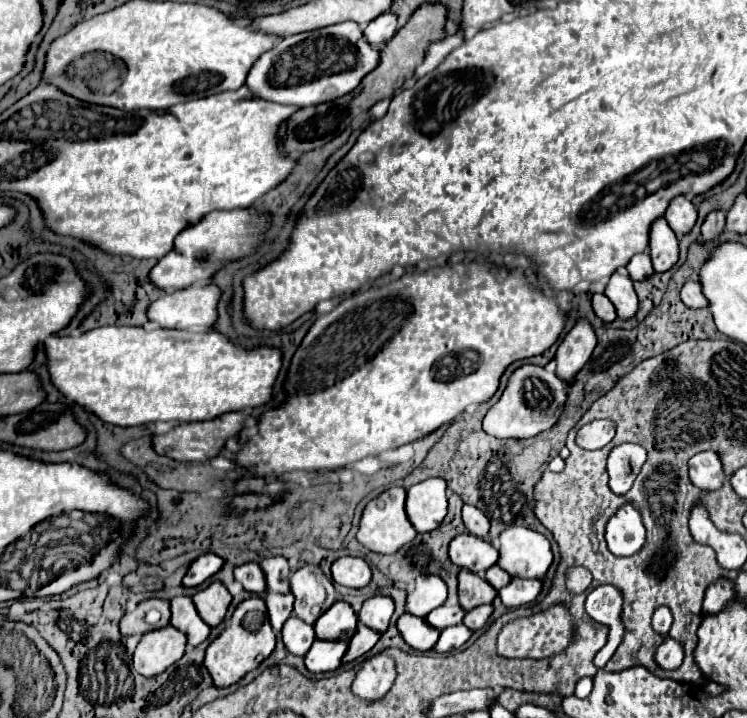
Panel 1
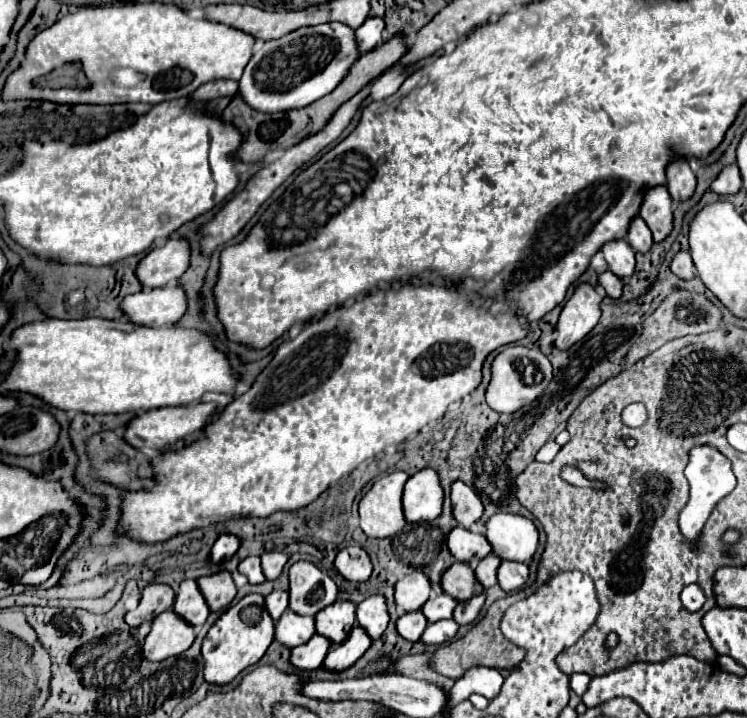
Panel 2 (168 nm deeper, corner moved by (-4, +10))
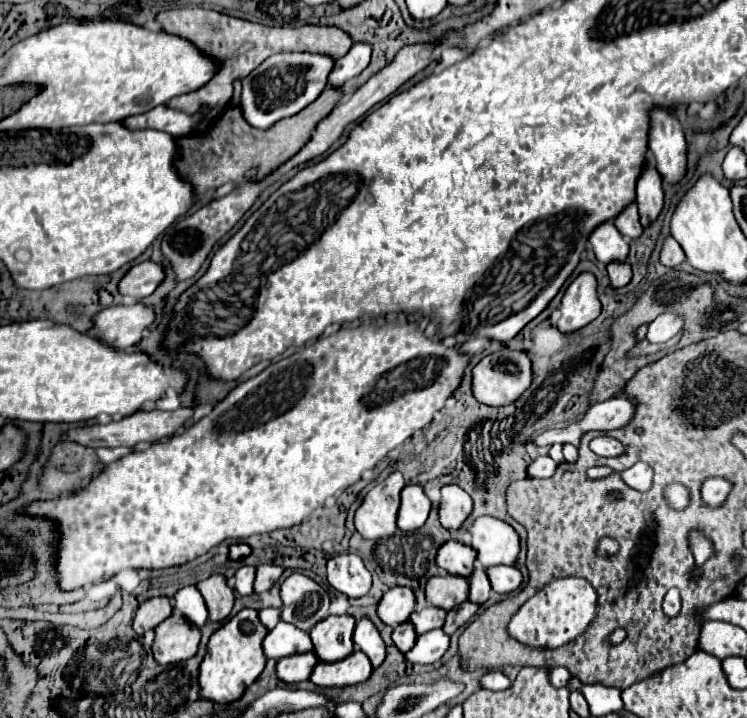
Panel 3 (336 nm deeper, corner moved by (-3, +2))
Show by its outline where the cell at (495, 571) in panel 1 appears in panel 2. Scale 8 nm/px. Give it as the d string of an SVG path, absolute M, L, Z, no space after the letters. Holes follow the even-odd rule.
M489 554L487 558L483 558L483 560L477 564L475 574L477 574L477 580L483 584L483 588L489 588L489 586L497 584L499 562L501 562L501 558L495 558L495 554Z

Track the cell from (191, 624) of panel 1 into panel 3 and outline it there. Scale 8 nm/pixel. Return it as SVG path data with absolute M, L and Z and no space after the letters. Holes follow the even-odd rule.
M186 586L186 588L178 590L174 596L174 608L178 608L192 624L196 624L200 628L204 626L204 622L208 618L204 598L196 586Z

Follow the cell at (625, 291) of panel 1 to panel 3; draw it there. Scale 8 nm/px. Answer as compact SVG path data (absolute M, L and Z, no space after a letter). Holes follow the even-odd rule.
M602 222L602 226L594 228L588 242L594 248L594 254L600 262L608 264L612 260L626 260L628 256L628 240L618 234L614 222Z

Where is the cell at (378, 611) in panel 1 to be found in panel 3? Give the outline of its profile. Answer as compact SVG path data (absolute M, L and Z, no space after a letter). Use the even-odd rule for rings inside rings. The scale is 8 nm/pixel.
M362 618L356 622L354 646L356 646L356 650L364 652L370 658L374 668L378 668L386 658L386 646L380 638L380 632L376 630L376 626L368 618Z

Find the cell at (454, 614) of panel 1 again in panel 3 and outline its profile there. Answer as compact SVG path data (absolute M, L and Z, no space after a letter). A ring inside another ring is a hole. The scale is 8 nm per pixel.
M426 606L426 608L410 614L410 622L414 624L416 634L424 634L424 632L430 632L434 628L442 628L444 618L446 618L446 610L440 610L434 606Z

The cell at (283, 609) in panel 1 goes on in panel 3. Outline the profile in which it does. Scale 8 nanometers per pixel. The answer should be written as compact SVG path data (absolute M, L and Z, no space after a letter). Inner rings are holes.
M264 608L258 612L258 618L264 622L268 630L272 630L280 622L280 610L278 608Z

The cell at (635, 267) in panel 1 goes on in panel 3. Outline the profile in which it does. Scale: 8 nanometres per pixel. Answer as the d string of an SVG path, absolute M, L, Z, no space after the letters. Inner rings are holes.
M636 202L626 206L626 210L622 210L622 214L618 214L618 218L614 218L614 224L620 230L620 234L624 234L626 238L638 238L642 234L642 226L638 220Z

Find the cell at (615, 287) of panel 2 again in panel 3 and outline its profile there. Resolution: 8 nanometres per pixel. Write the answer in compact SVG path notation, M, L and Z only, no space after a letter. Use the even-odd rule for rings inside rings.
M610 262L610 266L606 266L606 270L608 270L610 282L614 288L626 286L632 278L632 268L628 262Z

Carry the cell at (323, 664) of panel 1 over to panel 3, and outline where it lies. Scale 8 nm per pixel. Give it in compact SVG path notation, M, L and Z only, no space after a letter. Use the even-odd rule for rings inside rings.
M306 652L306 654L294 654L294 656L286 656L282 660L276 662L276 676L284 682L284 684L298 684L310 678L314 664L318 662L318 658L314 656L314 652Z

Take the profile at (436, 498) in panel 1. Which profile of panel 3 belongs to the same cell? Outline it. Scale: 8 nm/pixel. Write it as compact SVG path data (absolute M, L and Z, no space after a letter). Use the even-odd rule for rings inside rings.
M406 486L402 490L402 504L398 510L398 528L404 532L418 530L430 512L430 500L420 486Z

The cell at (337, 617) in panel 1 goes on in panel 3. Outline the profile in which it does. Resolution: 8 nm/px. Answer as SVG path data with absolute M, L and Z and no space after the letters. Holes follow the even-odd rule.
M348 614L328 616L322 622L318 622L310 632L314 654L318 656L318 660L338 662L348 658L348 654L354 652L352 632L354 632L354 618Z

